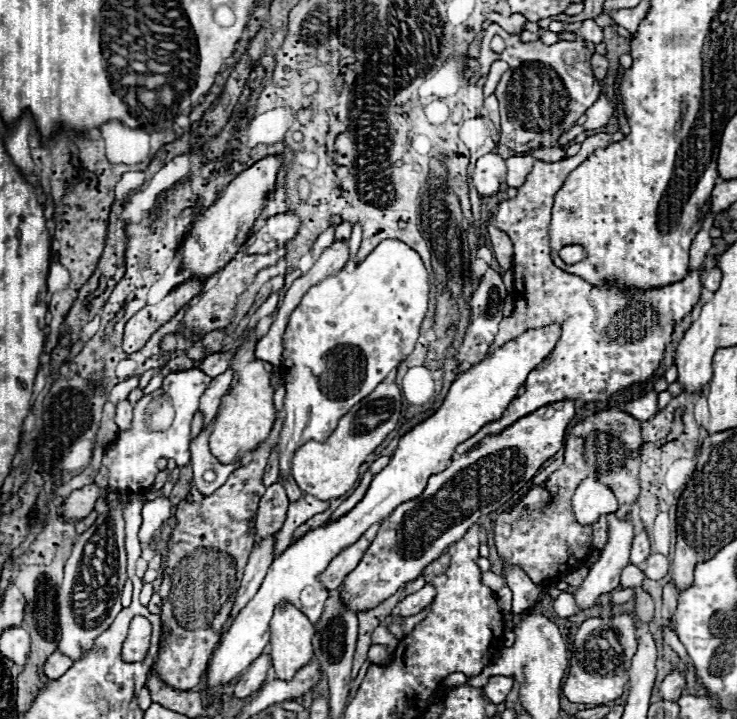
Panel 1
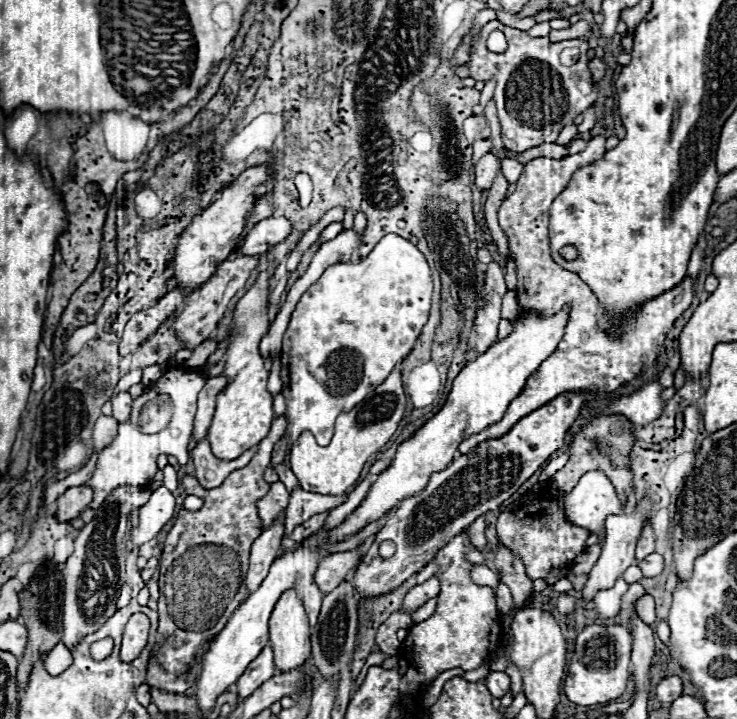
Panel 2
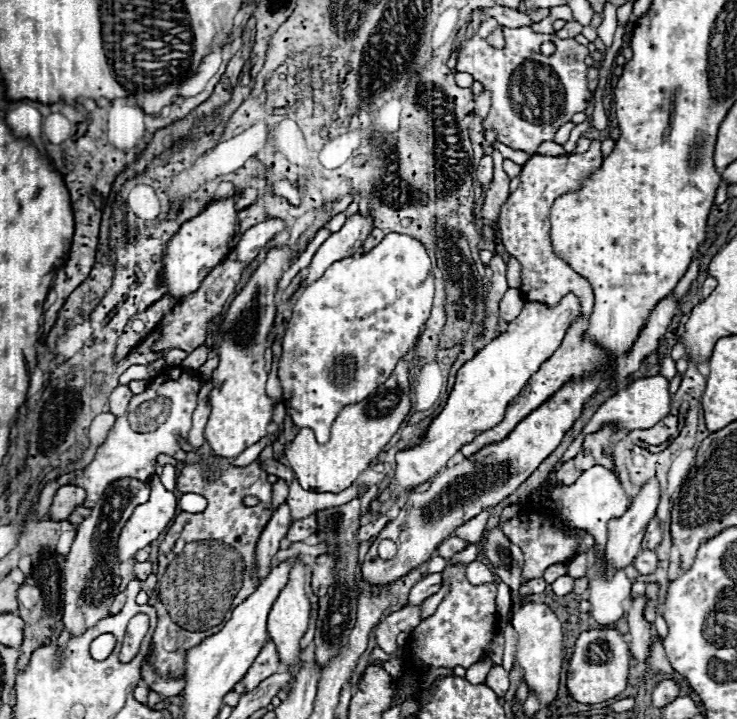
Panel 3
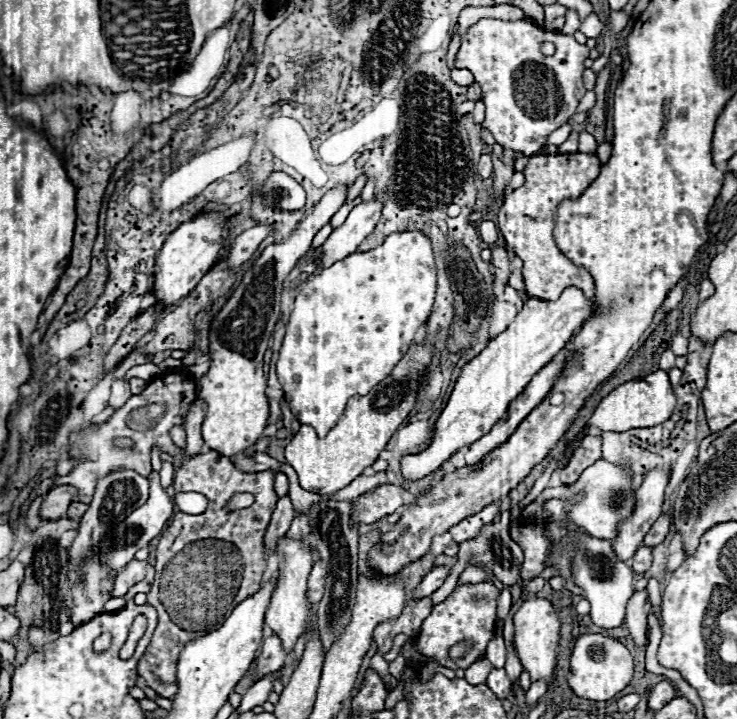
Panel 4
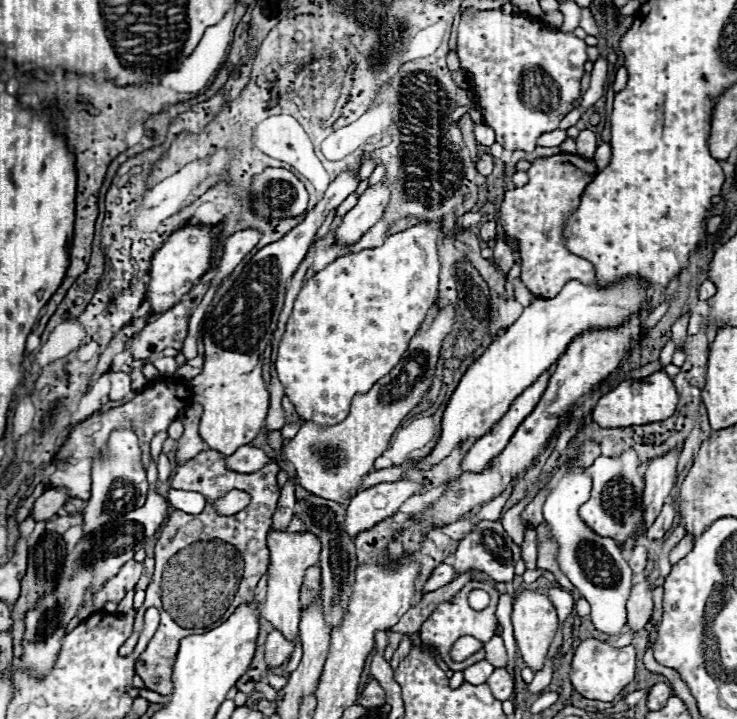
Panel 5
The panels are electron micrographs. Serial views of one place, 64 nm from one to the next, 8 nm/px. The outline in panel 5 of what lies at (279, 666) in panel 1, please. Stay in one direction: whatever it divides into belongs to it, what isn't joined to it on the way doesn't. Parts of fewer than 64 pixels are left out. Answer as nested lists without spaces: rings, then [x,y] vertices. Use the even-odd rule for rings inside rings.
[[[270,532],[268,534],[268,548],[270,548],[270,566],[268,566],[268,580],[264,590],[264,604],[262,604],[262,618],[266,618],[276,630],[280,630],[288,640],[294,640],[298,634],[300,622],[300,586],[306,568],[316,566],[322,544],[318,536],[312,532]]]

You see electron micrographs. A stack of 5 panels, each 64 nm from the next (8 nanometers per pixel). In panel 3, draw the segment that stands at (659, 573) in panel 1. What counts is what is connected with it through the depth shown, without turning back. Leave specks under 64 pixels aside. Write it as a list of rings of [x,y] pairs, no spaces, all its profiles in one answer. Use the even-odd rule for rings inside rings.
[[[638,552],[638,556],[634,558],[634,566],[640,574],[652,574],[656,570],[656,552]]]

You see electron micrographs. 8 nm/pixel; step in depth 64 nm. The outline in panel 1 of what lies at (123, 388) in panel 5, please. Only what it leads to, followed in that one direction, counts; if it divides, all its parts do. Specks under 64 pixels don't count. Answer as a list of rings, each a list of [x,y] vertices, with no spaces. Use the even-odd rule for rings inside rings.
[[[120,400],[116,404],[116,424],[120,430],[128,430],[132,424],[132,402],[130,400]]]

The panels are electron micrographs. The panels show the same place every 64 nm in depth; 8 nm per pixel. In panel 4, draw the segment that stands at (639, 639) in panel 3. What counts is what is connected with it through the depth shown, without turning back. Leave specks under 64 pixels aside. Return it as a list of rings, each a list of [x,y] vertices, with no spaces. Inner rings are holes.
[[[636,590],[626,606],[626,626],[630,628],[630,636],[636,644],[646,644],[648,624],[646,618],[650,614],[650,600],[646,590]]]

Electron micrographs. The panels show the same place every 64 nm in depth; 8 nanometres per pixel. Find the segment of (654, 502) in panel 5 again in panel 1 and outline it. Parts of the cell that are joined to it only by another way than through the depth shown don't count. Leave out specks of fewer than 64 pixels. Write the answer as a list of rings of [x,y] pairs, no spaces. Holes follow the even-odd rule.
[[[608,514],[608,544],[600,552],[600,560],[590,568],[584,584],[574,594],[576,604],[592,608],[600,594],[610,592],[620,582],[620,572],[630,564],[630,548],[634,540],[634,526],[630,518],[616,518]]]

